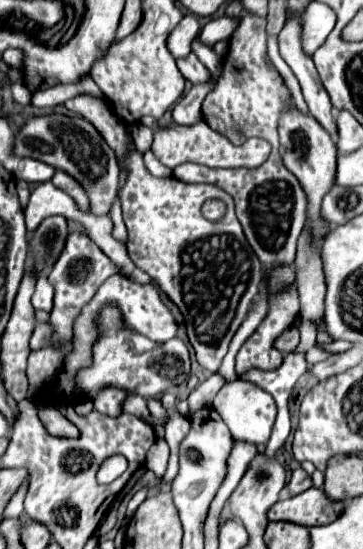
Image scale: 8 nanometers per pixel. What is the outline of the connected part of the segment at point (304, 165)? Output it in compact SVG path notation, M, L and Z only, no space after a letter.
M296 109L280 117L278 131L280 131L280 155L284 161L284 167L298 179L298 183L302 183L302 189L308 201L306 219L310 219L310 231L314 231L314 243L318 243L324 239L326 233L330 233L330 225L326 225L320 215L320 205L322 205L326 191L334 187L338 147L334 139L330 139L330 135L318 125L318 121L312 119L312 115L302 115Z

